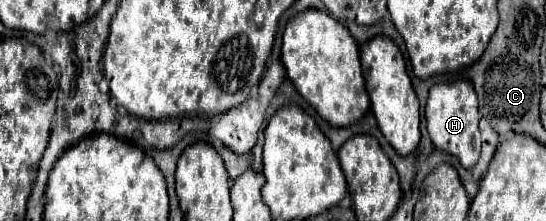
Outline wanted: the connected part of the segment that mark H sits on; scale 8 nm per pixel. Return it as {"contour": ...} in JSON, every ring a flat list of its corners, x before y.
{"contour":[[456,79,452,83,436,83,428,93,426,121,428,121,428,135,436,149,456,155,466,169,472,169,476,165,480,157,480,131,478,131,480,115,478,115,478,99,468,79]]}

